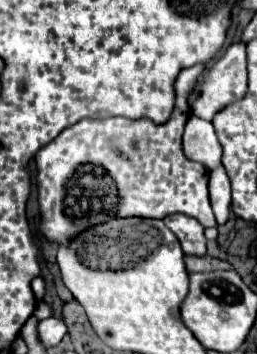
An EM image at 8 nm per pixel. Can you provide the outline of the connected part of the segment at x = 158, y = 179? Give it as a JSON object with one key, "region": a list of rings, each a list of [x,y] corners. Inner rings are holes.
{"region":[[[196,64],[192,68],[186,68],[176,78],[176,106],[170,116],[170,120],[162,126],[154,126],[152,122],[142,120],[128,120],[128,118],[108,118],[108,120],[82,120],[70,128],[66,128],[54,142],[44,146],[36,156],[38,166],[38,200],[42,210],[42,234],[48,240],[54,240],[58,244],[68,242],[70,236],[98,224],[110,218],[128,218],[128,216],[140,216],[140,218],[166,218],[168,214],[188,214],[196,218],[204,228],[216,226],[216,218],[210,206],[208,198],[208,168],[204,168],[198,162],[192,162],[184,156],[182,150],[182,128],[184,120],[190,114],[188,94],[192,92],[192,86],[196,78],[202,74],[202,64]],[[104,170],[112,178],[116,188],[118,200],[104,200]]]}

